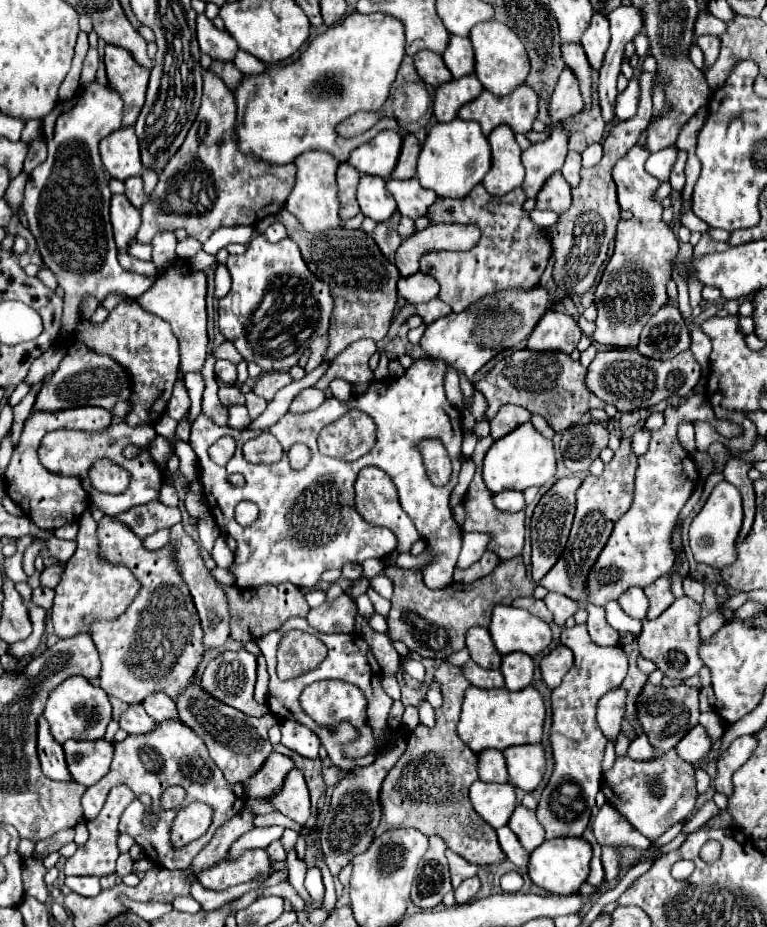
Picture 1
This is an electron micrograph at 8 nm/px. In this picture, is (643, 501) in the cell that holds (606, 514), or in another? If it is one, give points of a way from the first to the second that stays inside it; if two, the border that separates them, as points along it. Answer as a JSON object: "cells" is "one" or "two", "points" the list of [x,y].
{"cells":"two","points":[[586,591],[586,580],[591,567],[593,567],[599,553],[607,544],[615,523],[631,508],[634,497],[638,456]]}

